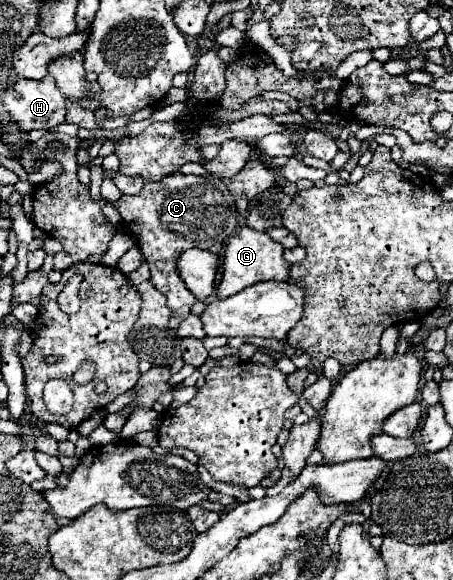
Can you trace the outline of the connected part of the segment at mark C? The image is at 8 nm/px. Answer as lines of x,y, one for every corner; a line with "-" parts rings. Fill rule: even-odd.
174,171
156,183
144,183
138,195
122,195
120,201
116,201
116,209
136,237
140,249
144,249
152,273
150,281
168,297
168,307
174,311
172,327
178,327
190,315
196,297
184,287
180,275
176,275
176,259
190,247
212,247
234,235
238,211
232,193
216,177
192,177

